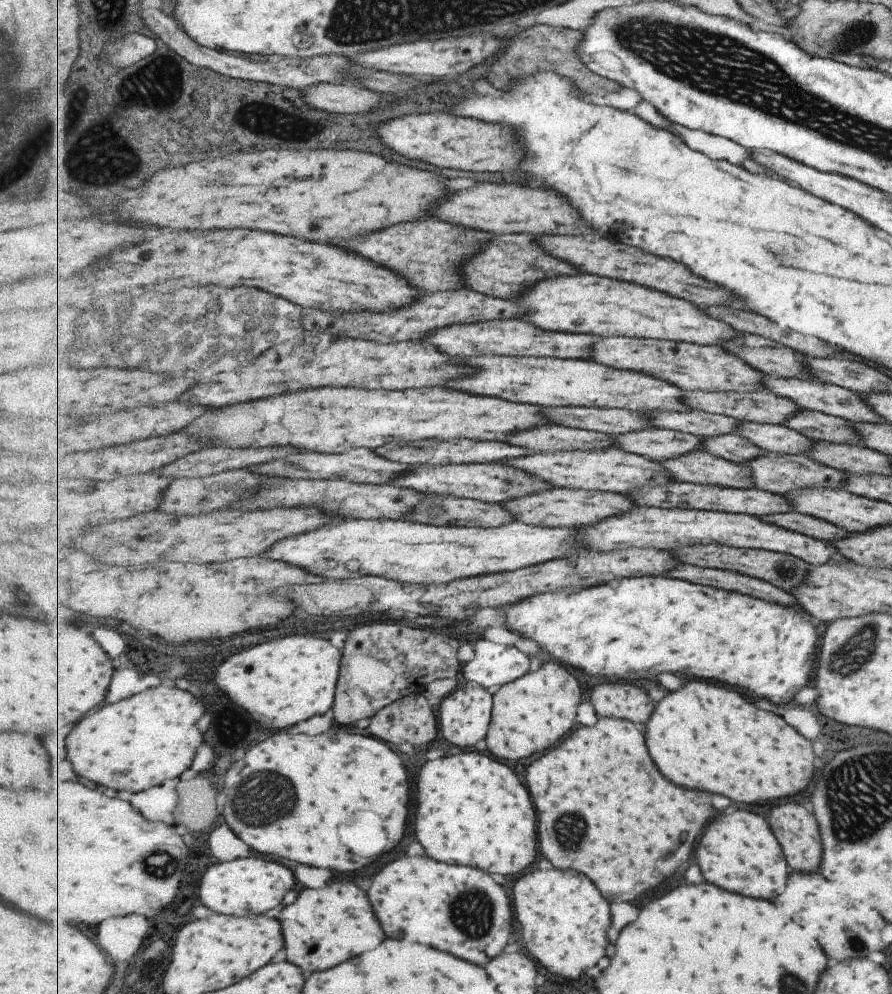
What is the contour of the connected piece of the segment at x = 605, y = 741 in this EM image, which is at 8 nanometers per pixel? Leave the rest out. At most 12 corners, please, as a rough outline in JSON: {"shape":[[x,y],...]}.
{"shape":[[601,718],[527,768],[539,850],[633,902],[689,862],[713,794]]}

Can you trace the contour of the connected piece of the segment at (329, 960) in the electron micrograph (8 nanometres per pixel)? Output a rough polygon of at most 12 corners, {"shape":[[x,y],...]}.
{"shape":[[353,882],[305,888],[280,914],[286,959],[333,968],[385,932]]}

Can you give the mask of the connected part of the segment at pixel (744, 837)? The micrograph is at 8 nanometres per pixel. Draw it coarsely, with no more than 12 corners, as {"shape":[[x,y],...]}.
{"shape":[[719,816],[695,853],[705,878],[773,900],[787,884],[763,816]]}

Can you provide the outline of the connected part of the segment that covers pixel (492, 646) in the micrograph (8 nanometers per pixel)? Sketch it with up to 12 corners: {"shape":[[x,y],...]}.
{"shape":[[480,638],[462,667],[494,695],[531,668],[519,647]]}

